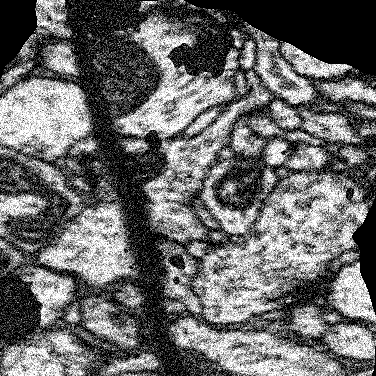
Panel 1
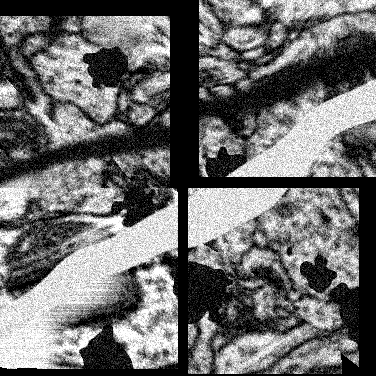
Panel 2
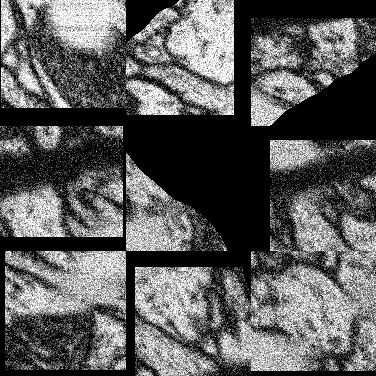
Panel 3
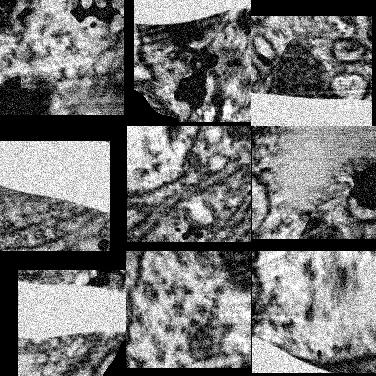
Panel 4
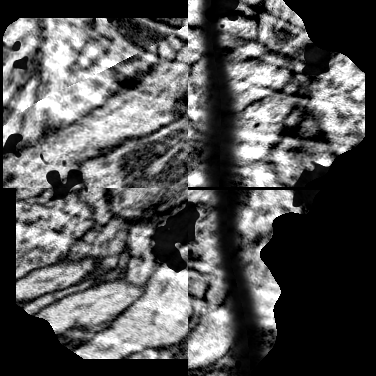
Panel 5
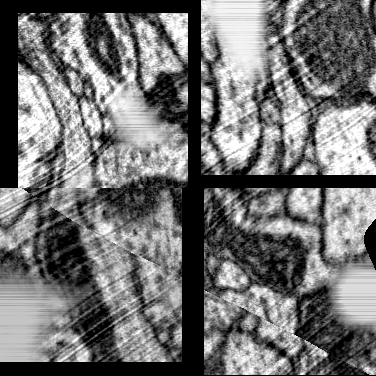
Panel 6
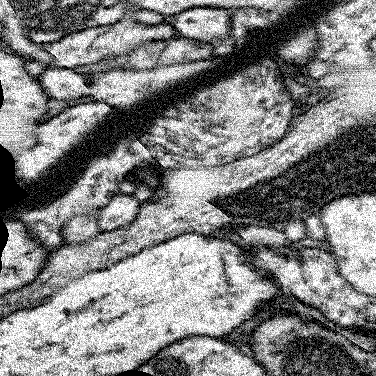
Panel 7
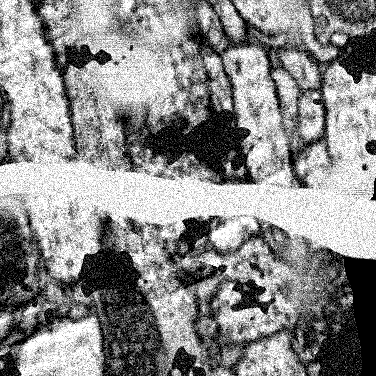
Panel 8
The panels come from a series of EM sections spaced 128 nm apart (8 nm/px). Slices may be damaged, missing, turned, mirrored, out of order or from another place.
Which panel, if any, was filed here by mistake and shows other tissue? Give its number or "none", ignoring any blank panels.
4

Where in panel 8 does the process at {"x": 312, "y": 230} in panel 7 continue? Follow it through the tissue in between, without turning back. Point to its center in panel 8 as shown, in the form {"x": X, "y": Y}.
{"x": 79, "y": 310}

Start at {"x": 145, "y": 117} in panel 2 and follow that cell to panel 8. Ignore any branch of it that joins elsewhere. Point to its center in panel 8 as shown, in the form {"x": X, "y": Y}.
{"x": 231, "y": 227}

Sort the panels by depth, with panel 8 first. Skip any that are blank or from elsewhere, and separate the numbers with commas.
8, 7, 6, 5, 3, 2, 1

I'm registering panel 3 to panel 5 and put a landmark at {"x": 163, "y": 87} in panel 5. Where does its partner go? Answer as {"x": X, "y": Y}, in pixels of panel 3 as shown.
{"x": 35, "y": 270}

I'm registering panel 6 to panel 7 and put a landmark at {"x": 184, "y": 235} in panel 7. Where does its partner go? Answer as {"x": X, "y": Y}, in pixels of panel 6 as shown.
{"x": 64, "y": 177}

